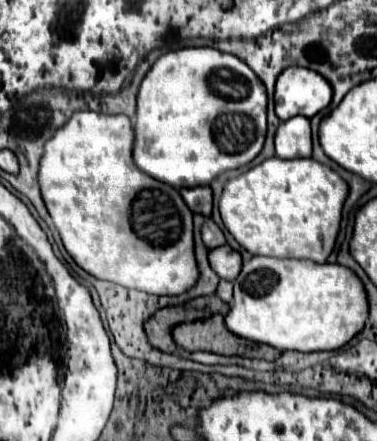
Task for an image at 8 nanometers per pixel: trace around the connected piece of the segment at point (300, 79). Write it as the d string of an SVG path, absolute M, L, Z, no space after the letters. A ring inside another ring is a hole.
M287 67L279 77L275 85L275 113L279 119L291 119L295 115L313 117L321 109L325 109L331 103L331 87L329 81L325 81L319 73L309 71L305 67Z

